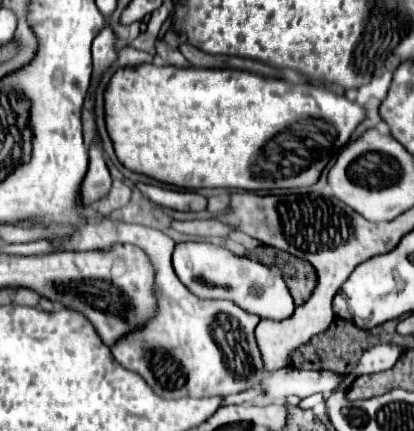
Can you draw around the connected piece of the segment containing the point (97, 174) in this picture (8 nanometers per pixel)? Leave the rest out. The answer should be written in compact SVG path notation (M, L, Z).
M91 145L89 147L89 171L81 183L79 201L83 201L85 205L91 205L99 201L101 197L105 197L109 189L111 189L111 175L103 159L101 145Z

